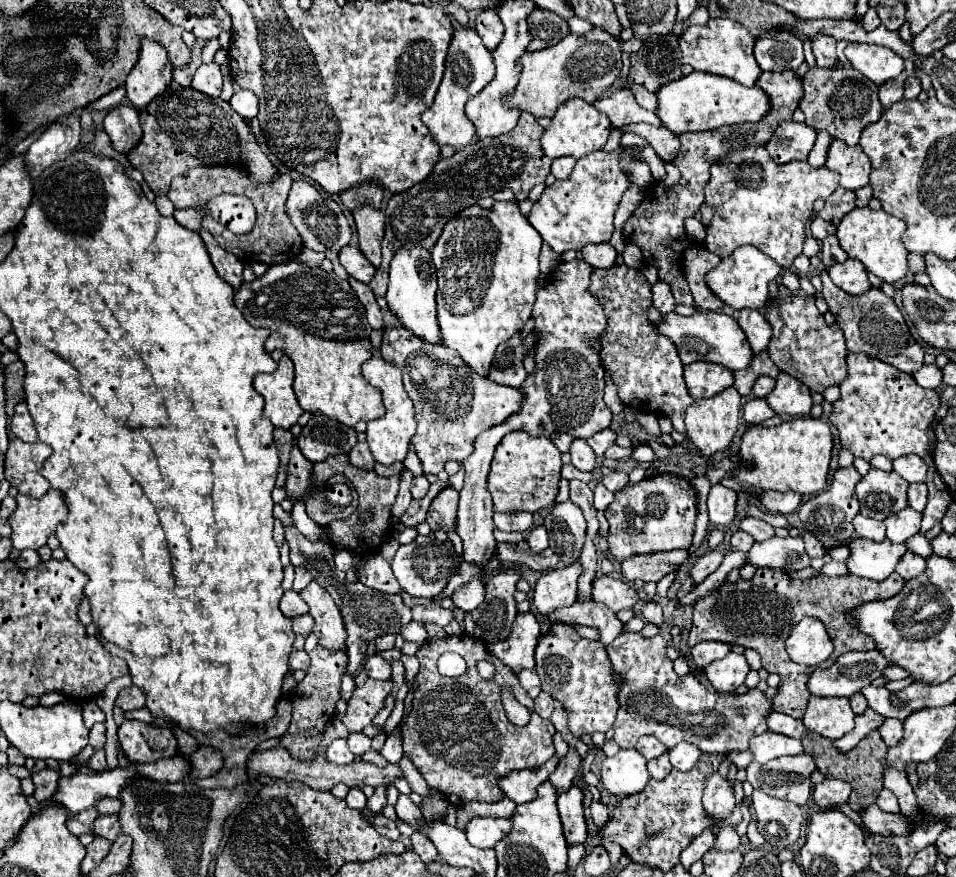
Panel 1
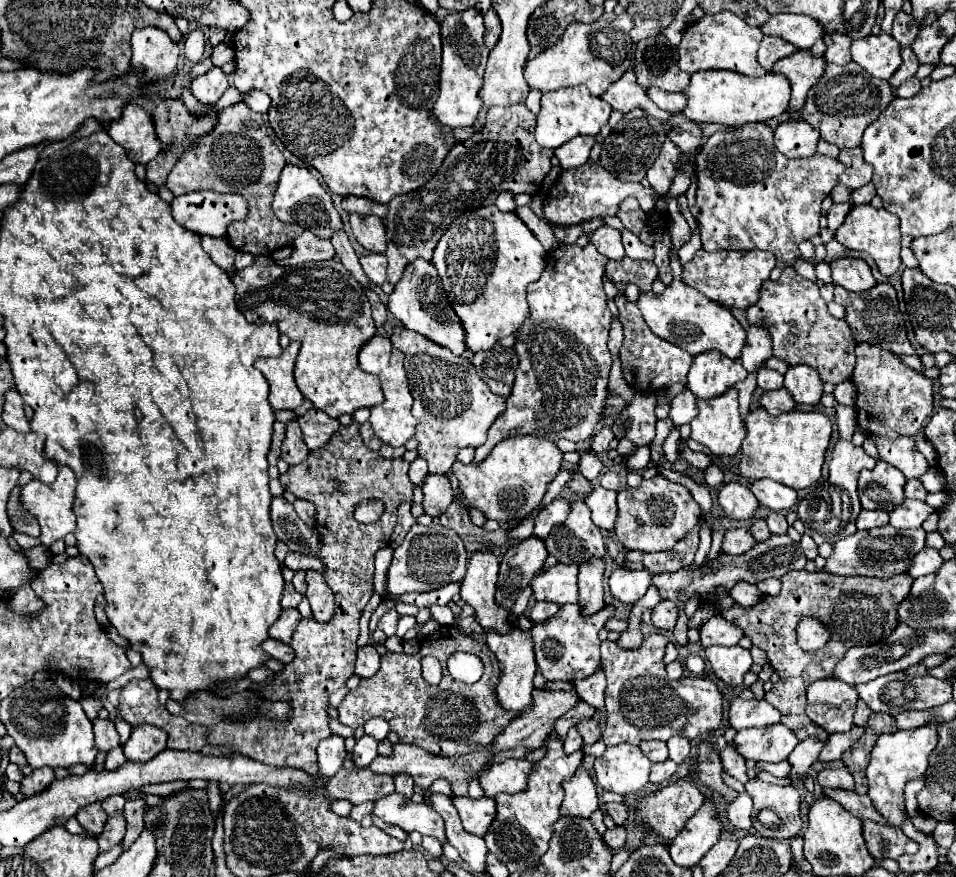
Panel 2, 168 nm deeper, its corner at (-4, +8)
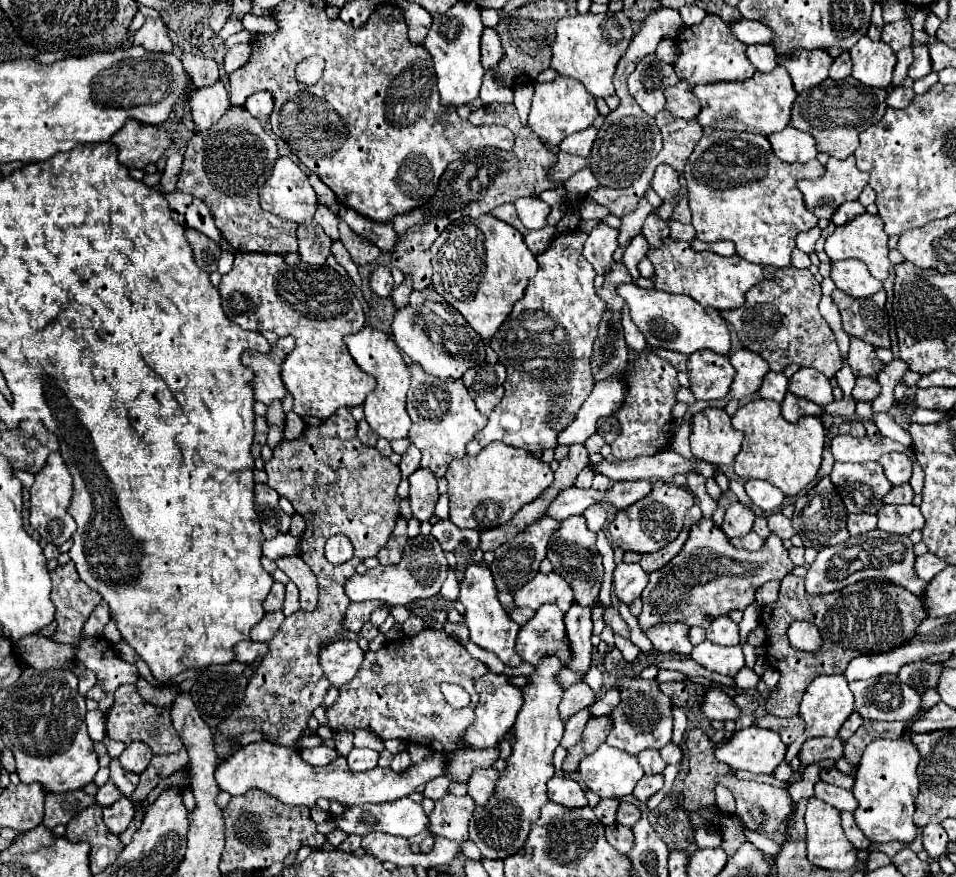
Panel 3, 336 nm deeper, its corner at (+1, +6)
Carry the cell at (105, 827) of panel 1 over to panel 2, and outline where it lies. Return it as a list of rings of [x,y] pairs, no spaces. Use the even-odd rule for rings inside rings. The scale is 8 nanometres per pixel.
[[[108,796],[108,800],[102,800],[102,808],[106,814],[122,814],[124,802],[124,796]]]

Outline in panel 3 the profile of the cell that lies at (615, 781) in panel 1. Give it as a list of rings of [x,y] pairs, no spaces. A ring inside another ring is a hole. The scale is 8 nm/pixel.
[[[601,744],[581,760],[579,774],[585,786],[599,798],[619,798],[631,794],[645,772],[637,756]]]

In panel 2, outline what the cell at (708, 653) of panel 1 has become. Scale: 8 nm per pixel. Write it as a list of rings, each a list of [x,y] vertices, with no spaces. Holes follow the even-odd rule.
[[[714,614],[702,628],[700,628],[700,642],[702,646],[736,646],[742,638],[742,628],[736,628],[736,624],[724,620],[722,614]]]

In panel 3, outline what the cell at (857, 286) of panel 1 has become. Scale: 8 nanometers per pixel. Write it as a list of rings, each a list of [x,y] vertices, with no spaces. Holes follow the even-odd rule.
[[[859,260],[831,262],[831,278],[839,290],[855,298],[871,296],[883,288],[883,282],[879,282],[877,278],[871,278],[865,262],[859,262]]]

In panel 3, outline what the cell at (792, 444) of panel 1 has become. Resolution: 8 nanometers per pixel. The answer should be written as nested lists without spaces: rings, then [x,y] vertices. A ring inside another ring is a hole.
[[[761,398],[747,402],[737,410],[737,414],[733,416],[733,428],[745,434],[741,452],[735,456],[733,464],[739,478],[767,480],[785,496],[797,496],[817,478],[825,444],[825,428],[821,418],[803,416],[799,418],[799,422],[791,424],[781,416],[777,402]]]

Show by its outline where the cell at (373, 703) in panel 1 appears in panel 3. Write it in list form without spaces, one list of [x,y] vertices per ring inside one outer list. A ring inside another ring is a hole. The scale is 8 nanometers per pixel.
[[[421,630],[413,638],[399,638],[379,652],[365,652],[363,668],[347,684],[341,686],[341,694],[333,706],[327,708],[329,728],[335,732],[353,732],[357,728],[367,728],[387,738],[399,738],[403,742],[415,742],[431,750],[455,750],[467,726],[475,720],[475,706],[479,696],[475,694],[473,680],[467,676],[485,676],[489,668],[475,660],[463,644],[439,630]],[[373,666],[379,666],[381,672],[373,672]],[[441,684],[459,684],[469,696],[471,704],[457,710],[447,704]]]

